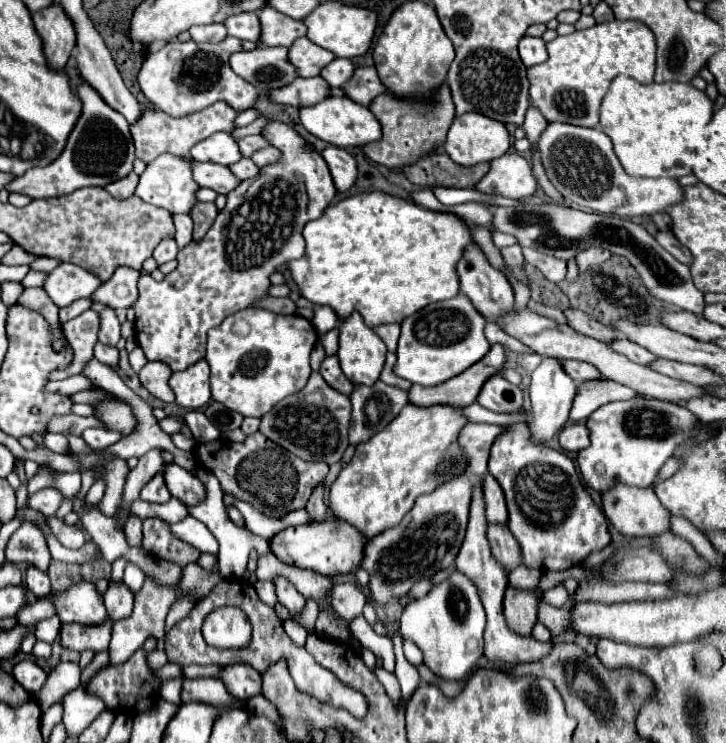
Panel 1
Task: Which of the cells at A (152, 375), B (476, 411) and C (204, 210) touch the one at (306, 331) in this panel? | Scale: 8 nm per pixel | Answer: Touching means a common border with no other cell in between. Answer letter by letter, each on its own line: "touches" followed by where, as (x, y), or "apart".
A: apart
B: apart
C: apart

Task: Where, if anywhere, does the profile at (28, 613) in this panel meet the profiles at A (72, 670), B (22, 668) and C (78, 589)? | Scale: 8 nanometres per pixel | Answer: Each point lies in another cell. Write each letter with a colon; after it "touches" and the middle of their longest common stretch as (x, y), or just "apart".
A: apart
B: apart
C: touches (52, 604)

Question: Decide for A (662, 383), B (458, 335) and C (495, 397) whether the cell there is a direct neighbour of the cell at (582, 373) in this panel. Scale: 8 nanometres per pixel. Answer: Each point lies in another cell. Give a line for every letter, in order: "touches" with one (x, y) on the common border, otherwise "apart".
A: touches (584, 361)
B: apart
C: apart

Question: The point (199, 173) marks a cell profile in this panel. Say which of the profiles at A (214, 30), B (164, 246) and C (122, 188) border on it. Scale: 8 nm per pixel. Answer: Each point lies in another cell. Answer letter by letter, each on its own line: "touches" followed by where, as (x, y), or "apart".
A: apart
B: apart
C: apart

